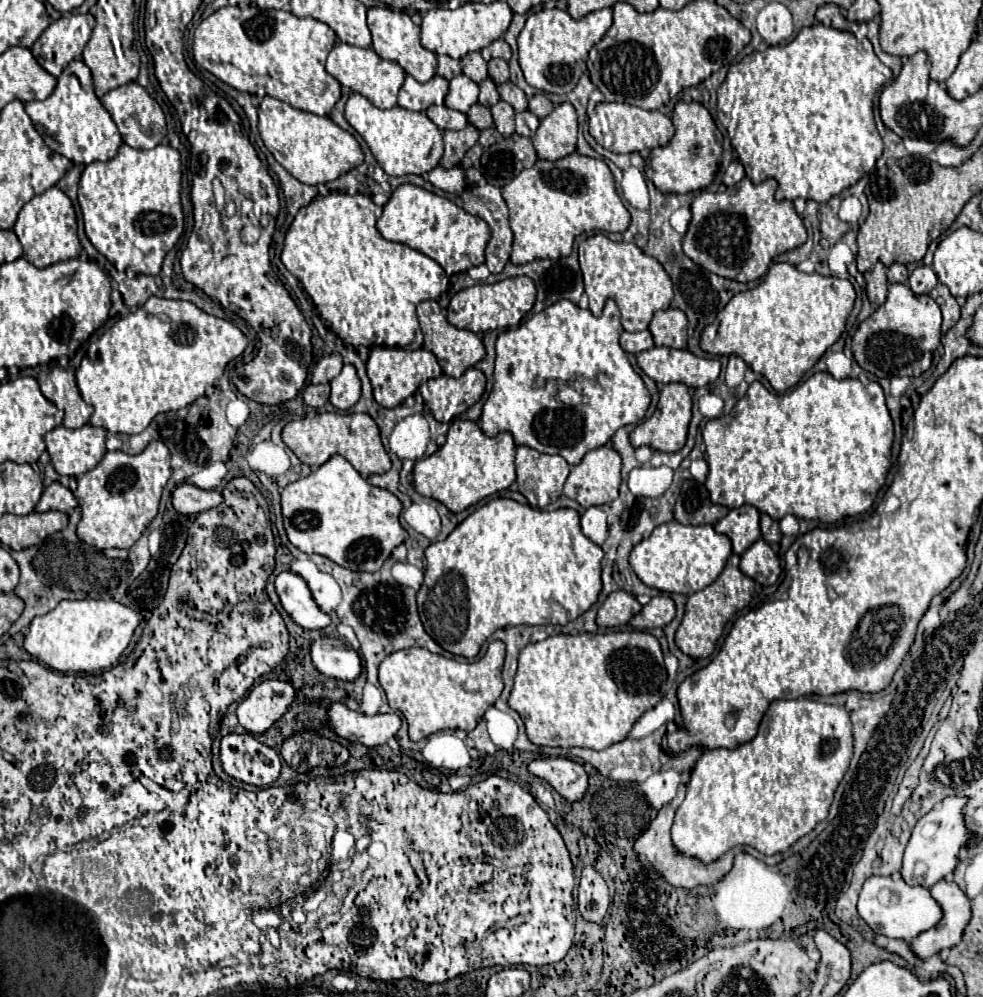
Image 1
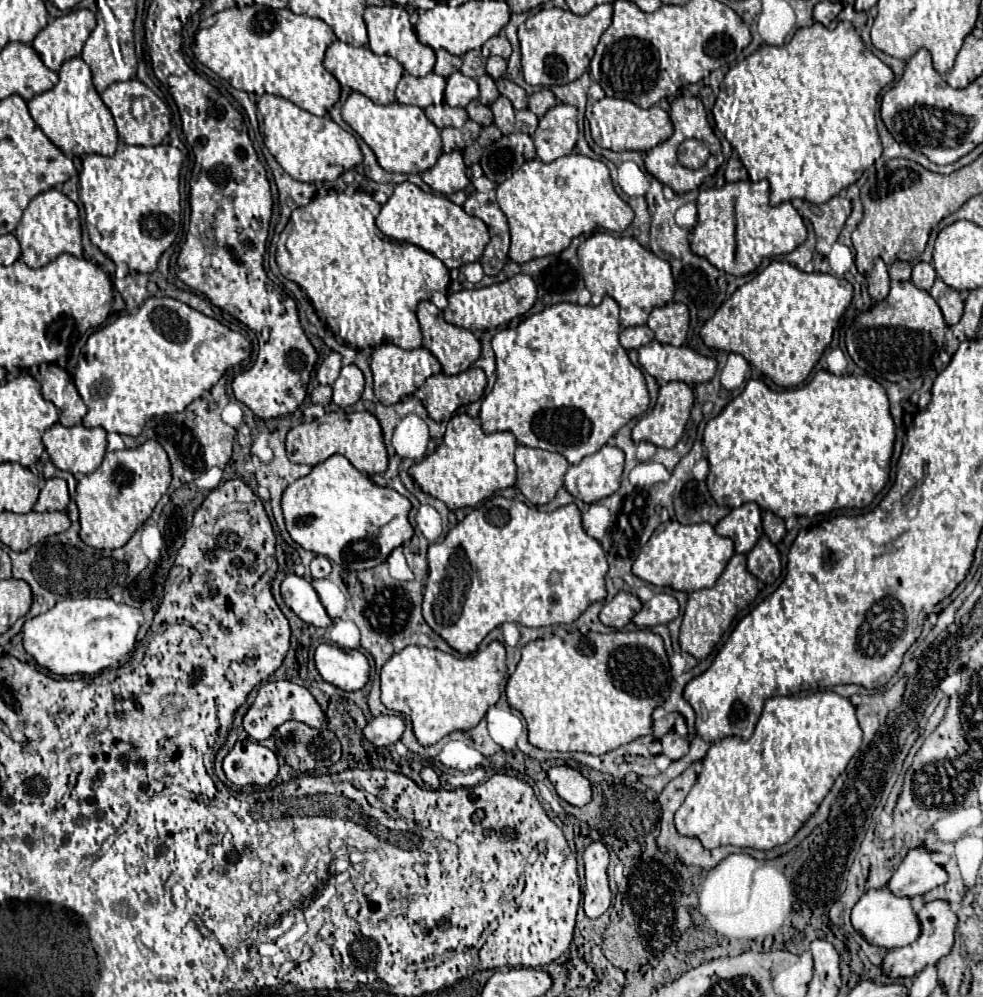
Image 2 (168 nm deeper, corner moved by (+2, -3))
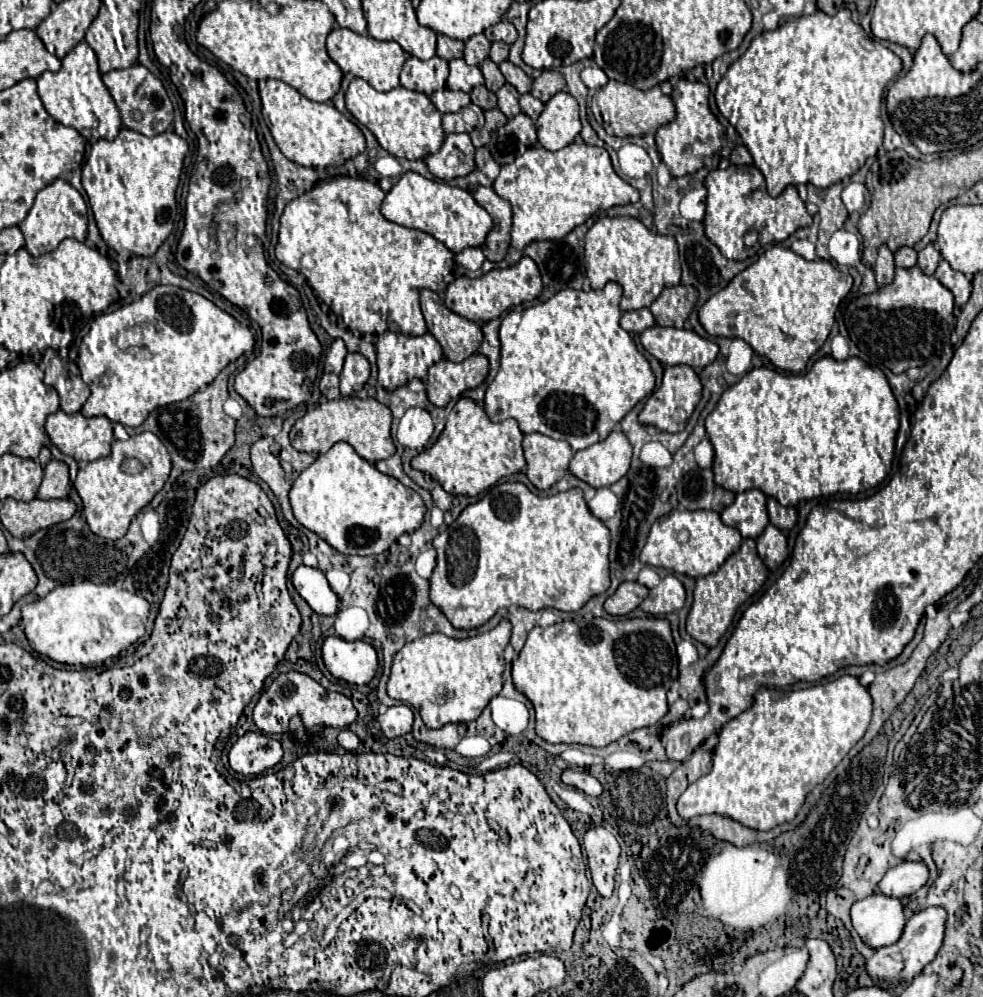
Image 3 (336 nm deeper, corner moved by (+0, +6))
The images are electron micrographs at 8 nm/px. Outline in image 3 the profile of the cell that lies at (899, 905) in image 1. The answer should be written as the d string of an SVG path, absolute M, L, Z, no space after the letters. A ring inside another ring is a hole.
M874 893L852 905L852 925L868 947L892 945L906 925L904 905L900 899Z

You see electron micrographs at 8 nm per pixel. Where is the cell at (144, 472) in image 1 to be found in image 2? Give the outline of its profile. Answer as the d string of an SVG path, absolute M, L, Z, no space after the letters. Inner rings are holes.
M148 440L132 450L106 452L102 464L76 484L74 502L80 510L80 538L92 548L122 548L150 518L154 506L170 486L170 460L166 450Z

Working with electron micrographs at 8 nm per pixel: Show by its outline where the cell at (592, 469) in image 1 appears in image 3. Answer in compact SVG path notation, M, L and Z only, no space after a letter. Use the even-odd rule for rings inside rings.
M612 431L604 441L576 451L570 461L570 473L592 487L616 483L630 467L632 445L622 431Z

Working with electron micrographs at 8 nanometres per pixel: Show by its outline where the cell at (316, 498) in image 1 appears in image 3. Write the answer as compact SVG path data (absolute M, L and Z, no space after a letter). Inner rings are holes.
M336 443L330 451L318 455L318 459L300 473L296 479L292 491L290 491L290 503L294 517L310 531L320 535L328 545L332 545L336 551L344 555L380 555L384 553L396 539L404 533L412 533L418 529L424 521L426 505L422 497L410 489L404 487L398 479L388 477L376 469L374 463L362 459L352 445L348 443Z

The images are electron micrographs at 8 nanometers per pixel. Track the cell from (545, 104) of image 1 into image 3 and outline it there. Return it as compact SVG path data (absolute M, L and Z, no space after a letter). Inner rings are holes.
M542 71L542 75L538 79L534 79L532 83L532 95L536 99L540 99L542 103L546 103L552 95L556 95L558 91L566 89L566 81L558 71Z

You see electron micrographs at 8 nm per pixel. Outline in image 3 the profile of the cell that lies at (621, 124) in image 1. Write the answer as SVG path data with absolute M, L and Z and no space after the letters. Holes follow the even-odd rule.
M608 81L602 89L594 93L596 103L600 105L604 121L610 125L610 131L616 137L634 137L634 135L654 135L662 125L670 123L676 117L674 103L668 95L656 89L640 91L634 85L620 83L620 81Z

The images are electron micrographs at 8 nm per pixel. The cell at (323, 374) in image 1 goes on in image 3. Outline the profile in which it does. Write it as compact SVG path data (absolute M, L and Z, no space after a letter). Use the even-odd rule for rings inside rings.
M336 339L326 353L324 369L330 371L330 373L340 373L342 365L344 365L344 357L346 357L346 345L344 345L342 339Z

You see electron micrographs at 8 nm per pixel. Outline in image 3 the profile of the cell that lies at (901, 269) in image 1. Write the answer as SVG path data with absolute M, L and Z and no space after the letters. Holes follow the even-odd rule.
M900 247L894 253L894 257L896 257L896 267L914 267L918 253L912 247Z

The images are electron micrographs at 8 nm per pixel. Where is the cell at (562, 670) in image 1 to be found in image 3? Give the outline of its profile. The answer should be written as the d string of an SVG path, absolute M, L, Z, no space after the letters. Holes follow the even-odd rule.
M596 617L592 621L580 619L580 623L566 619L560 621L556 625L550 627L534 627L528 633L528 639L518 655L518 659L512 663L512 681L514 687L524 693L534 709L536 709L536 733L546 739L548 743L578 743L578 745L592 745L592 747L606 747L612 741L618 741L620 737L642 729L642 727L652 727L656 725L666 713L668 713L668 701L666 701L666 693L672 687L674 679L678 677L678 657L676 657L676 645L672 639L672 631L670 631L670 621L666 617L632 617L632 619L618 619L618 621L610 621L604 617Z

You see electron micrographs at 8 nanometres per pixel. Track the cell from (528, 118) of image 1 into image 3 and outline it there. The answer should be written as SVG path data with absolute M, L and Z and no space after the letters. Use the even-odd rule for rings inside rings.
M524 93L520 95L520 107L522 107L522 113L526 113L530 119L538 119L540 113L544 111L544 103L536 97L532 97L532 93Z

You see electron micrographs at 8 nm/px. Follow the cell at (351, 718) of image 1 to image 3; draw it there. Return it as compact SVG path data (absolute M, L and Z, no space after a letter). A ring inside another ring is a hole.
M398 705L398 707L388 707L382 715L378 715L378 723L388 739L406 735L412 731L414 723L414 713L408 705Z

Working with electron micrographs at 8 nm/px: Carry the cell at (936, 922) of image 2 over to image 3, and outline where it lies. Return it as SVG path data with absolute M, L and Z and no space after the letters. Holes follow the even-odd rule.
M928 907L928 909L914 913L906 921L902 937L890 947L876 949L874 955L866 961L868 975L878 981L910 981L910 979L914 979L936 957L938 949L942 947L944 923L946 923L946 911L942 907Z

